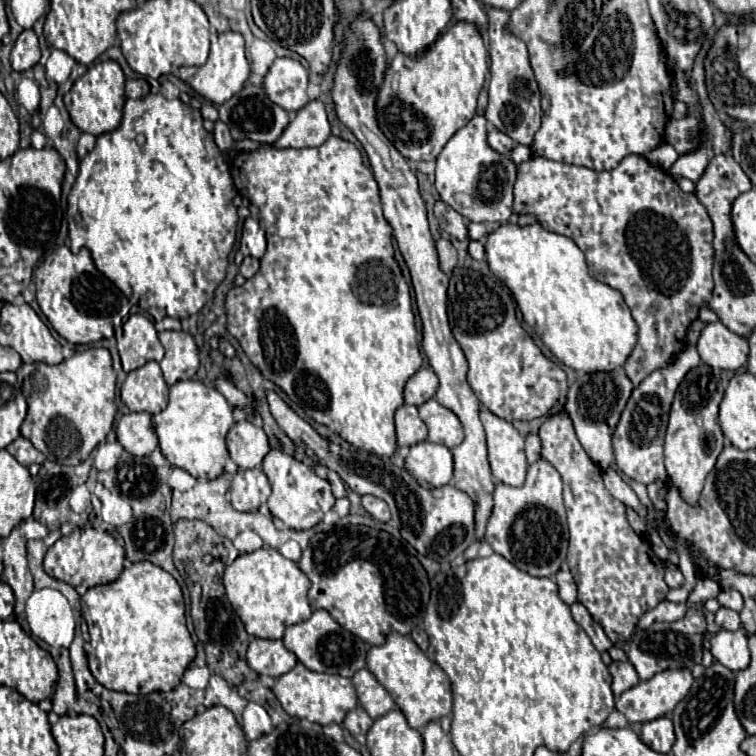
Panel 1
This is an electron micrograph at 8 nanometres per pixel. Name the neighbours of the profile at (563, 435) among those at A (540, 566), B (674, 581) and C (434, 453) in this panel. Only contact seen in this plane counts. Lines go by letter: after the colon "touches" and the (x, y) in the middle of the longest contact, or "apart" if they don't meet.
A: touches (563, 503)
B: touches (663, 576)
C: apart

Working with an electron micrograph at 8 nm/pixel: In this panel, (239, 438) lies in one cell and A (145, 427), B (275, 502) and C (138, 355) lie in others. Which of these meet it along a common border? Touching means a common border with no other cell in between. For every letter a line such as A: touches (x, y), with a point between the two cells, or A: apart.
A: apart
B: touches (265, 455)
C: apart

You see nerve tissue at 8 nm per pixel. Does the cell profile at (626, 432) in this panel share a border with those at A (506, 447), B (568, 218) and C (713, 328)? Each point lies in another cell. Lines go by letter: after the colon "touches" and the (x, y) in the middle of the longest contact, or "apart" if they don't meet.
A: apart
B: touches (662, 366)
C: touches (697, 353)

